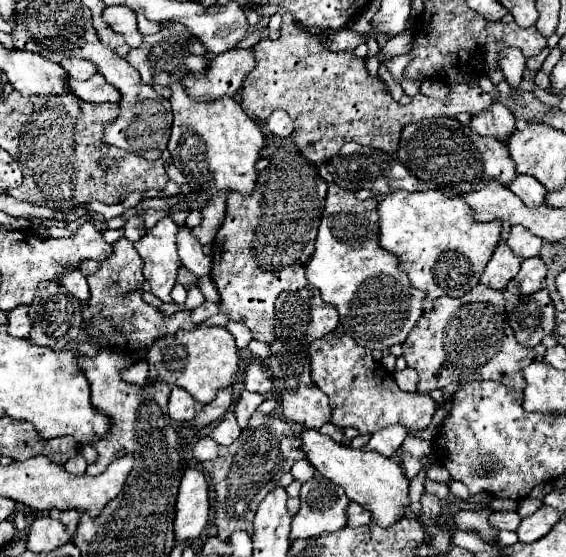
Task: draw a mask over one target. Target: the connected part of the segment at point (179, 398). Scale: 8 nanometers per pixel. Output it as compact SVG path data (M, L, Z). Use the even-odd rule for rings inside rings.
M174 387L172 395L170 395L170 401L168 401L168 415L176 423L188 421L196 415L196 401L192 399L192 395L188 391L184 391L180 387Z

